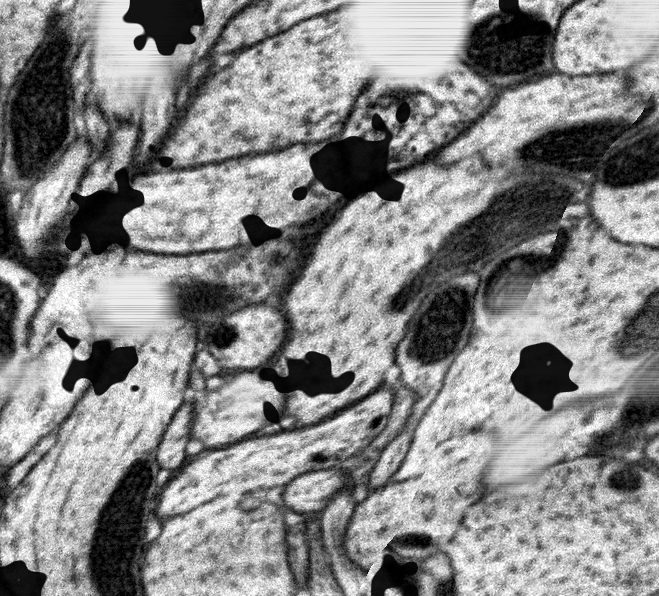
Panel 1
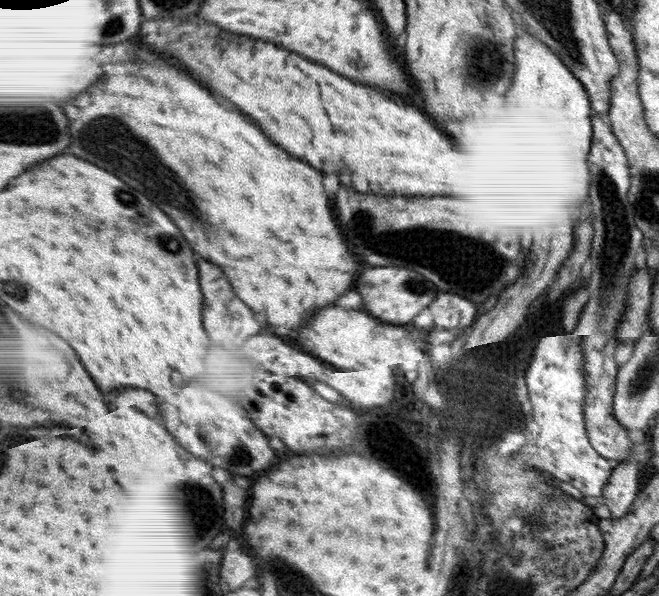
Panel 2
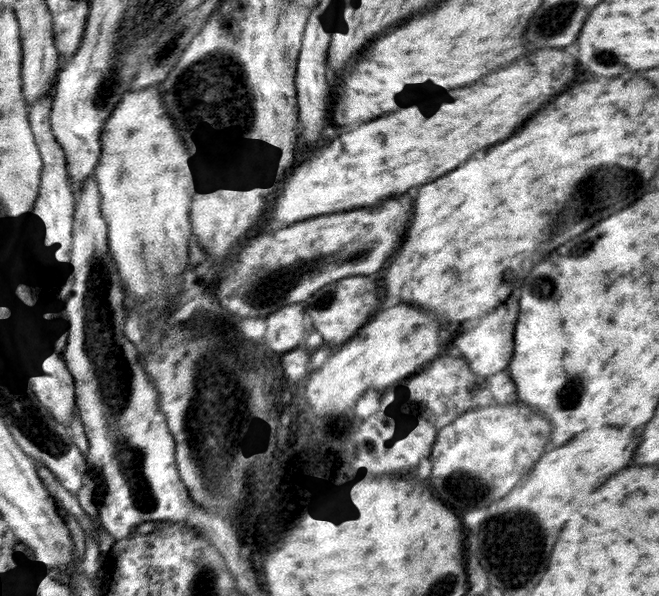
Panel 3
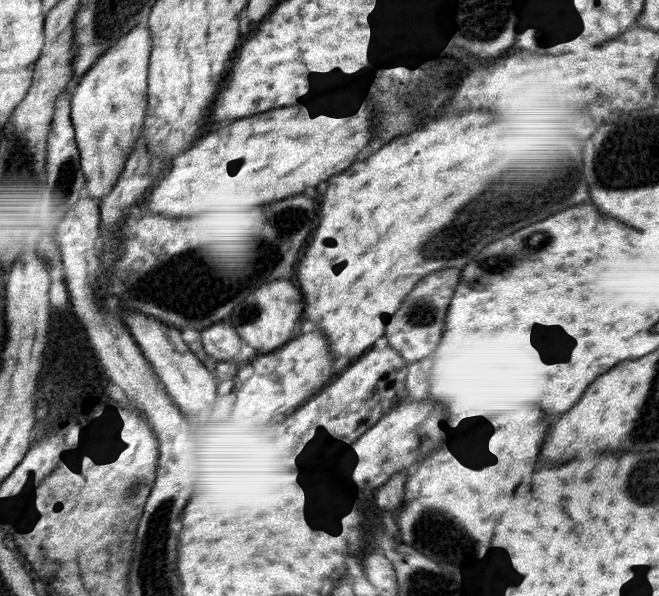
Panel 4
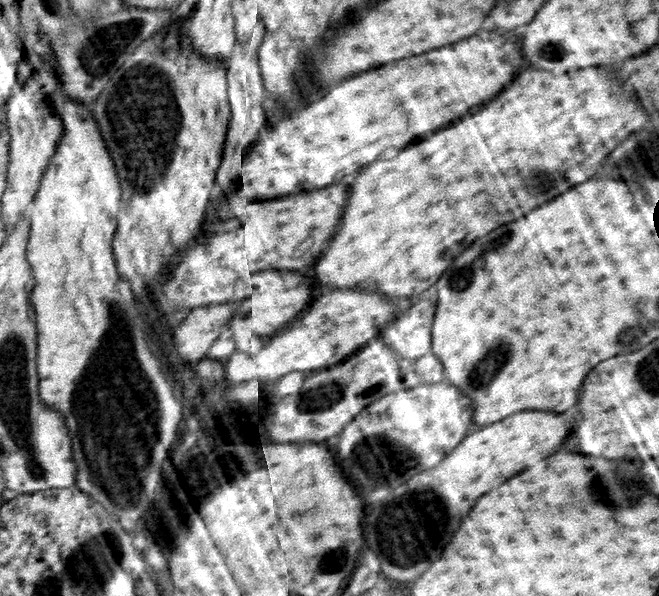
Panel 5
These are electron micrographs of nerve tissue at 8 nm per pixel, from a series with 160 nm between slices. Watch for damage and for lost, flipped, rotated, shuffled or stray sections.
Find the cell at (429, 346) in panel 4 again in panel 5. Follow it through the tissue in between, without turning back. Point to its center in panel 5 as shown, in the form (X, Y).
(411, 334)

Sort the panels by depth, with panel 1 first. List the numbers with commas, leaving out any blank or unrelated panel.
1, 4, 2, 3, 5

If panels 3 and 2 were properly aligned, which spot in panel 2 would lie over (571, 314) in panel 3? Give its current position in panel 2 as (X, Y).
(142, 264)

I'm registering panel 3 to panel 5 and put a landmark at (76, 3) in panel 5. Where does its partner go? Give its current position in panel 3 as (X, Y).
(120, 13)

